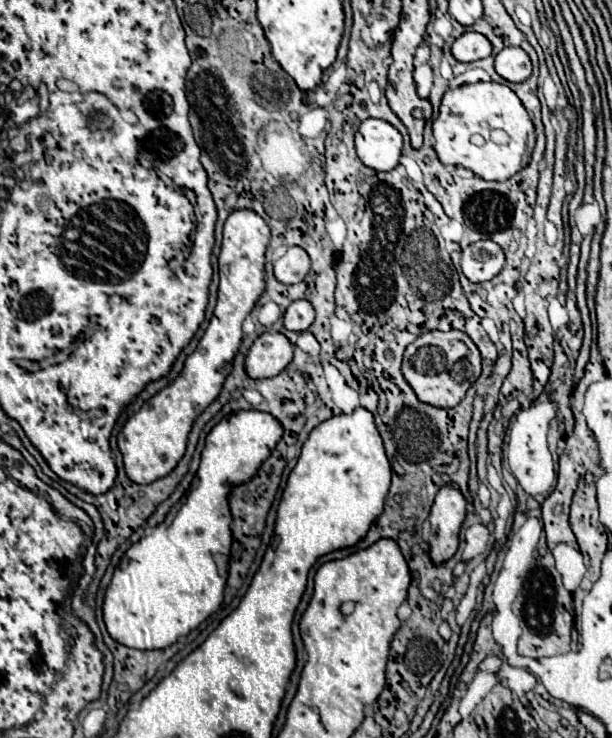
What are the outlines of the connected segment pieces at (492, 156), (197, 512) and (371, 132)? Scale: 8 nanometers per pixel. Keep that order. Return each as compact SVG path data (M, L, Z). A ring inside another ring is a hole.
M494 81L460 85L446 91L432 131L436 155L444 165L462 165L486 181L506 181L524 169L536 141L534 125L516 93Z
M256 409L236 411L212 427L198 467L200 483L168 511L156 533L134 543L114 569L102 605L102 619L114 641L142 651L164 649L220 607L226 581L218 573L214 555L230 553L232 515L226 497L232 481L248 481L258 471L280 437L280 423Z
M366 119L356 133L360 161L376 171L392 171L402 155L402 135L382 119Z

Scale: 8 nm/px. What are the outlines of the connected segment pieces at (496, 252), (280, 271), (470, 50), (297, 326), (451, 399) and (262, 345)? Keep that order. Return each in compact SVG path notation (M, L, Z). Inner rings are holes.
M478 241L462 251L462 271L468 281L490 281L500 273L504 265L504 253L494 241Z
M288 247L288 251L274 261L274 277L280 283L300 283L310 271L308 253L302 247Z
M466 31L452 43L452 55L460 63L474 63L478 59L488 57L490 53L492 53L490 41L476 31Z
M304 299L294 301L294 303L286 309L286 313L284 313L284 327L286 327L288 331L298 331L298 333L302 333L302 331L306 331L306 329L312 325L312 321L314 321L314 309L312 309L312 305L310 305L308 301L304 301Z
M428 331L406 347L400 369L418 401L446 409L458 405L470 385L480 377L480 353L472 339L462 331Z
M264 333L246 355L246 373L250 379L274 377L292 361L292 343L282 333Z

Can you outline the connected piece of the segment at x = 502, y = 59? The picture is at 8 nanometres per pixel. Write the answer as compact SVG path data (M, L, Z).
M506 47L496 55L496 73L510 83L522 83L532 73L530 57L520 47Z

